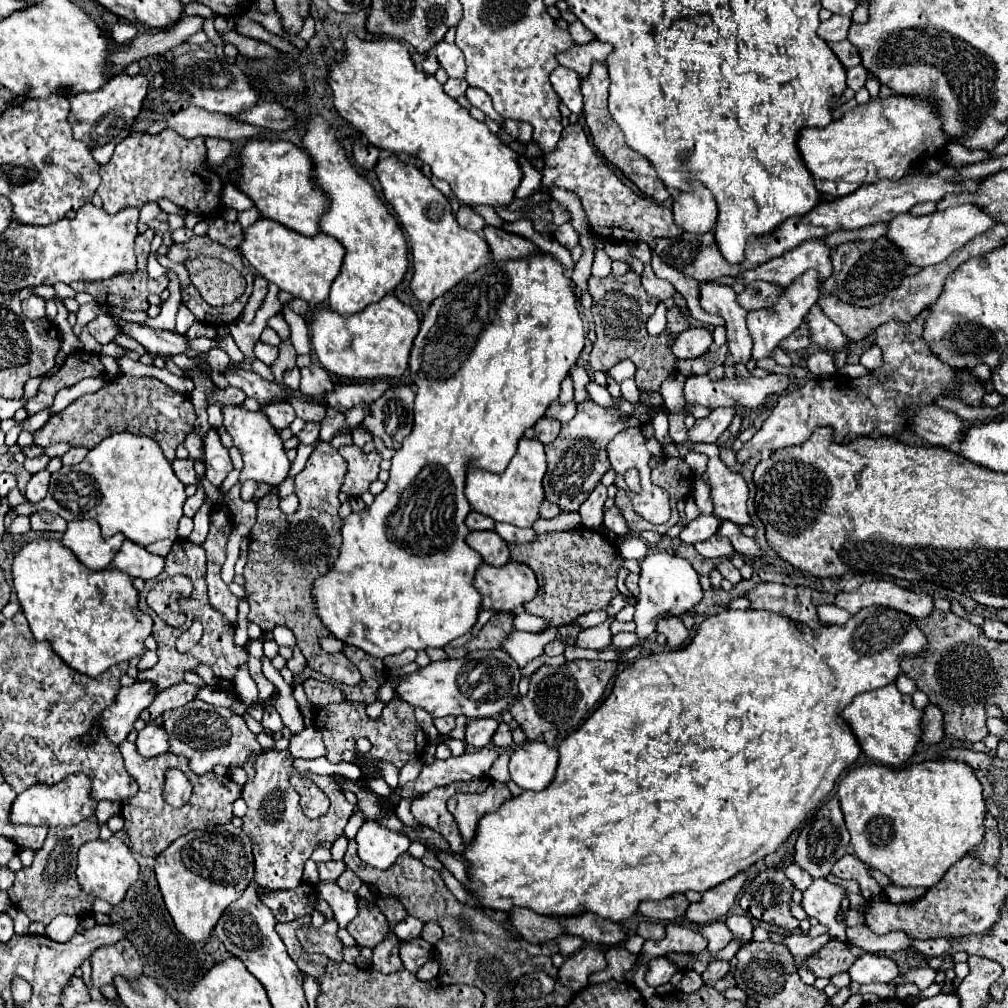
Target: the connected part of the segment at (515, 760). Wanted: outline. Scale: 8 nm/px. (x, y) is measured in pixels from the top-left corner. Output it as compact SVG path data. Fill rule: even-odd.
M526 741L524 745L518 745L508 763L512 781L530 791L546 789L556 775L556 767L558 751L544 741Z

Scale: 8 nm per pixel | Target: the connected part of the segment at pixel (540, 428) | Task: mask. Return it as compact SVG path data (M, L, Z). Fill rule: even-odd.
M540 419L536 425L534 425L534 437L540 441L540 443L544 443L544 445L548 445L548 443L552 443L556 437L558 437L558 433L560 433L560 423L556 421L556 419Z

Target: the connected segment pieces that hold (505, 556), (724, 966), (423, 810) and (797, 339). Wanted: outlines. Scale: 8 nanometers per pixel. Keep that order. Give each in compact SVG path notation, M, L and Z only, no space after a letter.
M472 531L466 537L466 543L482 555L482 561L494 567L502 567L510 561L508 545L502 537L498 537L494 531Z
M716 959L708 965L708 969L706 969L706 973L702 975L702 978L706 985L713 987L718 980L726 977L728 971L730 971L730 961Z
M450 783L446 787L436 787L430 793L418 797L410 809L416 817L416 821L424 827L430 827L432 831L440 833L448 845L452 853L462 853L464 851L464 841L458 833L458 825L454 821L454 817L448 813L446 803L452 795L456 793L466 793L470 791L470 783Z
M800 325L788 339L782 339L780 341L780 349L784 351L804 351L808 349L808 327L806 325Z

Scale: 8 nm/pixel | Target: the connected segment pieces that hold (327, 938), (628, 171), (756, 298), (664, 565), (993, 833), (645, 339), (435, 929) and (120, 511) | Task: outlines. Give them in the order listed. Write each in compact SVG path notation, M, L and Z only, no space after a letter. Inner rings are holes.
M330 919L330 921L324 921L324 925L320 929L316 929L312 925L302 927L298 931L298 937L300 937L300 943L302 943L304 951L320 953L320 955L326 955L328 959L340 963L344 945L338 939L336 931L338 931L338 923Z
M594 63L592 65L592 71L588 73L588 77L582 77L580 81L580 91L584 95L584 117L586 117L586 125L590 127L590 133L592 133L592 139L594 139L594 145L596 149L608 159L612 161L646 197L658 201L658 203L664 203L670 193L666 189L666 185L658 179L654 167L648 163L648 159L644 159L642 155L638 155L634 149L630 149L624 141L624 135L620 131L620 127L616 125L616 121L610 117L608 113L608 85L610 85L610 79L608 79L608 71L606 71L606 65L604 63Z
M752 281L746 285L746 289L742 293L738 293L738 303L746 311L766 309L766 307L774 305L774 301L780 297L780 293L782 293L782 287L778 287L778 285L772 285L766 281Z
M668 553L648 555L640 567L642 567L638 581L640 593L638 597L634 597L636 599L634 623L636 623L636 635L640 639L648 639L656 631L656 621L660 617L690 613L694 605L702 599L702 587L698 583L698 573L694 571L694 567L686 559ZM644 595L648 595L648 599Z
M986 813L986 833L984 833L984 839L980 843L980 847L974 847L974 855L978 859L982 859L984 863L988 865L996 865L996 859L1000 857L1000 833L998 833L998 825L996 825L996 819Z
M628 271L622 277L608 275L604 279L590 277L588 293L592 295L592 317L596 325L596 343L590 353L590 367L594 371L608 371L622 359L630 359L636 365L636 385L642 391L658 391L660 383L676 371L676 357L670 349L668 331L652 337L646 331L646 321L654 313L654 307L660 299L648 295L640 283L640 277L634 271Z
M426 923L424 929L422 929L422 933L420 933L420 937L424 941L428 941L430 945L436 945L443 937L443 930L438 923Z
M124 431L124 433L110 435L108 439L102 439L92 451L88 451L88 455L84 457L82 463L72 465L72 467L62 467L60 471L52 473L48 495L46 495L46 499L42 499L36 505L40 505L40 509L60 515L66 521L94 519L100 523L104 537L122 533L132 543L150 545L160 539L172 539L172 541L178 539L176 529L178 529L178 521L182 517L184 501L186 501L184 485L174 475L170 461L162 455L160 445L150 437Z

